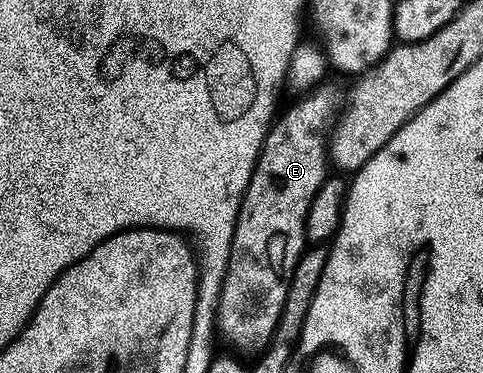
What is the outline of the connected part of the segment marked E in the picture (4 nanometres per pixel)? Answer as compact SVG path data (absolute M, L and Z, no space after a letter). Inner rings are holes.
M321 84L305 93L301 102L294 103L273 121L240 205L228 271L220 284L216 324L219 337L240 346L241 355L256 356L268 346L282 316L294 268L306 249L304 218L318 188L329 177L326 135L342 106L342 94L328 85Z

